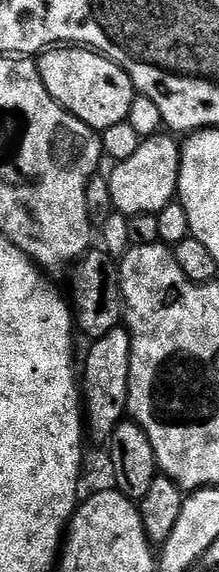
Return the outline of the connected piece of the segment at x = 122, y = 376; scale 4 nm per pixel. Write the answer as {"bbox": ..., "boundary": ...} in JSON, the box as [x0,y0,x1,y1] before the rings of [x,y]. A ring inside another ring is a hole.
{"bbox":[82,325,132,444],"boundary":[[[121,325],[114,328],[114,332],[106,332],[106,336],[95,339],[89,346],[92,347],[88,355],[82,358],[82,414],[86,419],[87,433],[104,444],[128,414],[132,338]]]}

